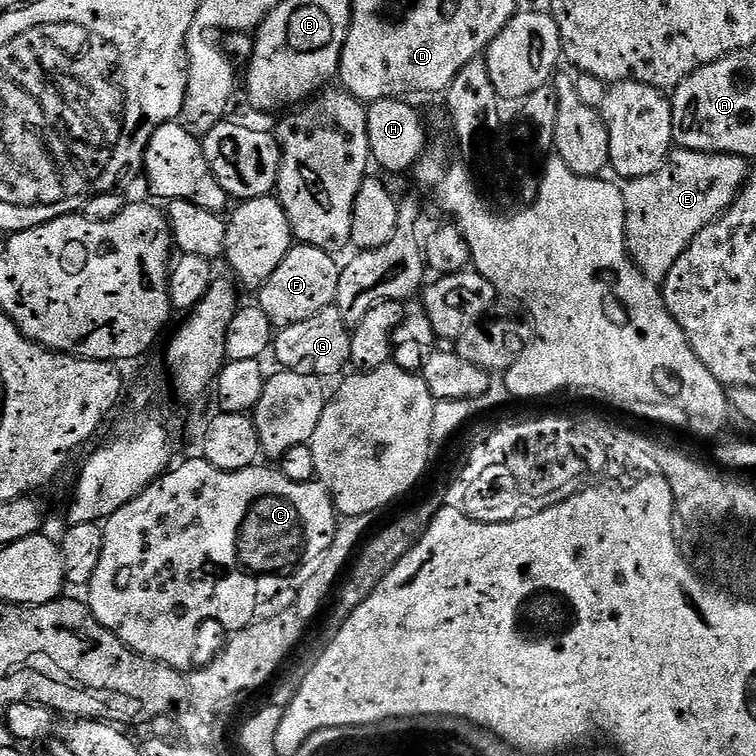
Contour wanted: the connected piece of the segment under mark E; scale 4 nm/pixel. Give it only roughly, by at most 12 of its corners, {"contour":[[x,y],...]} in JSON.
{"contour":[[676,150],[623,181],[628,255],[654,285],[731,208],[743,156]]}

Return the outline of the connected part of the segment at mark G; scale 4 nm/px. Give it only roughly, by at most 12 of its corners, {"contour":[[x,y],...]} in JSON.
{"contour":[[335,306],[274,336],[285,372],[349,367],[352,333]]}

